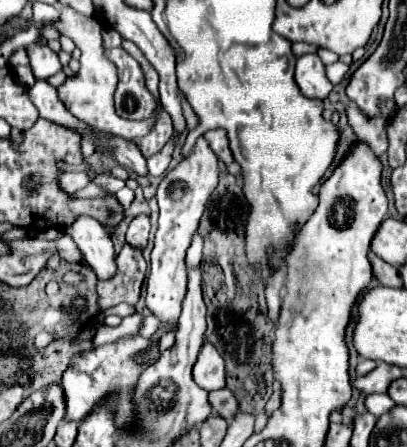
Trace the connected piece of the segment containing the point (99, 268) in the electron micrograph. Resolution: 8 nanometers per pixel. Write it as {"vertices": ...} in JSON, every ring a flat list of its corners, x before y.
{"vertices":[[78,215,74,217,74,223,66,225,64,233,74,239,98,279,110,279,114,275,114,245,108,233,98,223,98,219,90,215]]}

